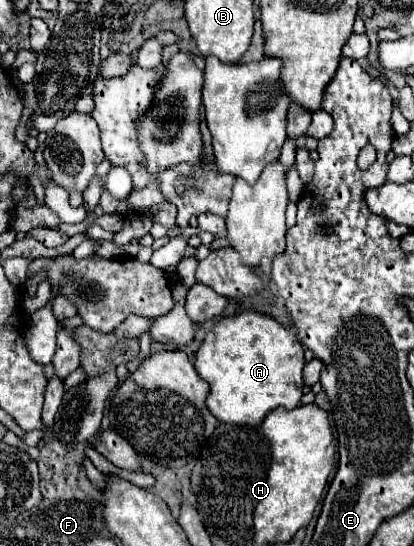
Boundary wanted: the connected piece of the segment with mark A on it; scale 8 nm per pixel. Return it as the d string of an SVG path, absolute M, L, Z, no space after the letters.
M241 312L237 316L221 318L213 326L213 330L207 332L195 358L195 370L211 386L207 408L219 422L237 424L237 426L259 426L265 414L269 414L279 406L289 410L295 408L303 396L303 378L301 378L305 366L303 352L305 348L297 340L297 336L271 316L265 316L261 312Z

